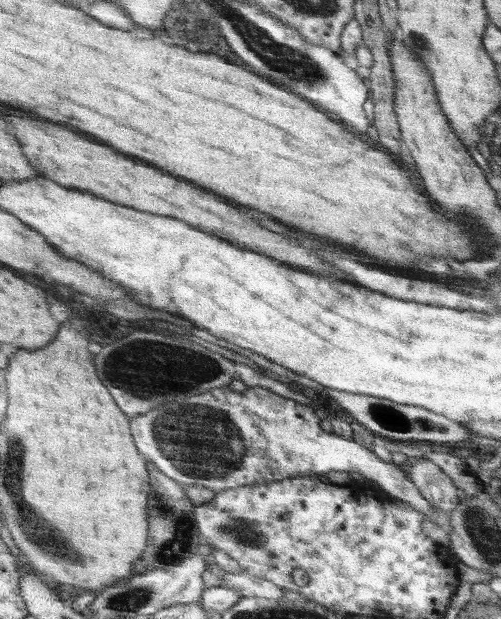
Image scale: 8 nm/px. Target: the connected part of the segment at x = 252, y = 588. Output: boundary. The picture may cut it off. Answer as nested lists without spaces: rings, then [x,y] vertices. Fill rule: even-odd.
[[[243,570],[233,574],[224,571],[222,576],[223,583],[221,585],[233,589],[240,594],[240,598],[257,596],[277,600],[285,598],[283,589],[278,584],[254,575],[252,572]]]

